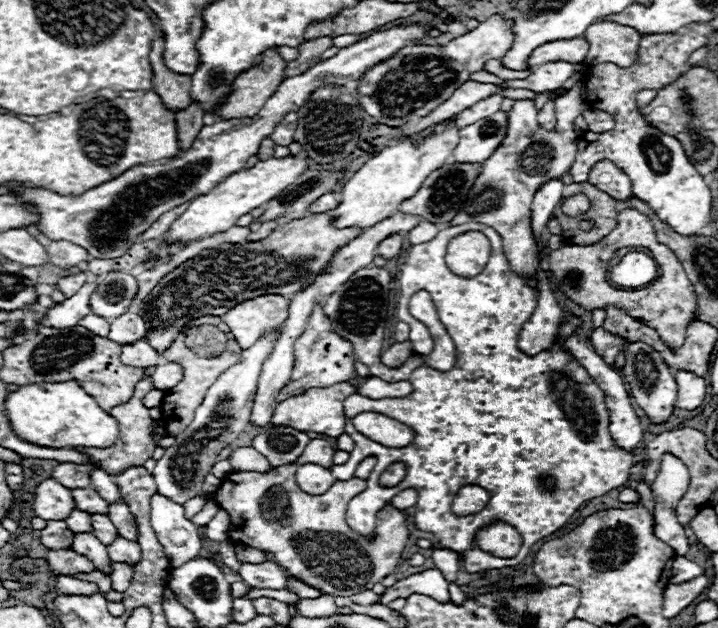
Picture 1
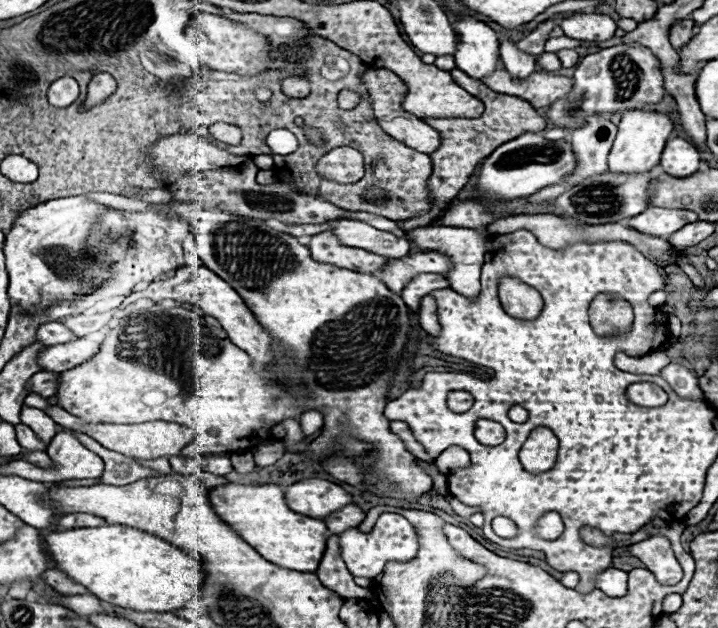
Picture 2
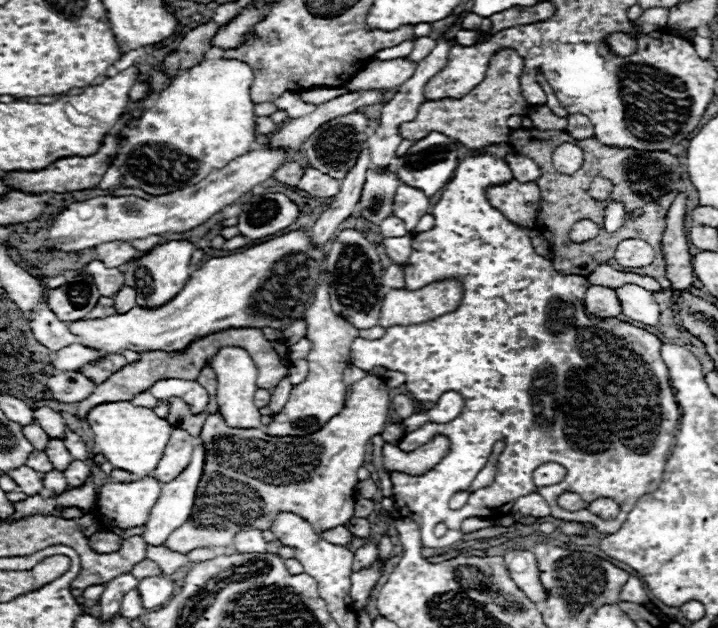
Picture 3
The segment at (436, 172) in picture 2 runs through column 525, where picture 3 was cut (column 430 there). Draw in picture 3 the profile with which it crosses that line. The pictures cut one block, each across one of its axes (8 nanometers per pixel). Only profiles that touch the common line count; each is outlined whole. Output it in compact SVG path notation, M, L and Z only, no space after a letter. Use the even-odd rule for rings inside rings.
M512 48L498 50L488 64L488 72L480 90L468 92L468 96L460 100L426 100L414 120L408 124L400 124L400 136L404 140L418 142L430 132L442 132L452 140L458 140L468 150L484 150L492 144L506 144L508 142L508 124L506 120L512 114L528 114L530 106L520 94L520 74L522 74L524 60Z

